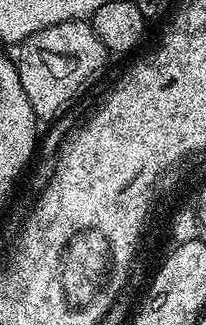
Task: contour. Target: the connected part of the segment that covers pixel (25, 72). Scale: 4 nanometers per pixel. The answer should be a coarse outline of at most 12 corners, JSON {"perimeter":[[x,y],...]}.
{"perimeter":[[93,25],[44,28],[16,54],[43,123],[66,114],[106,66]]}

